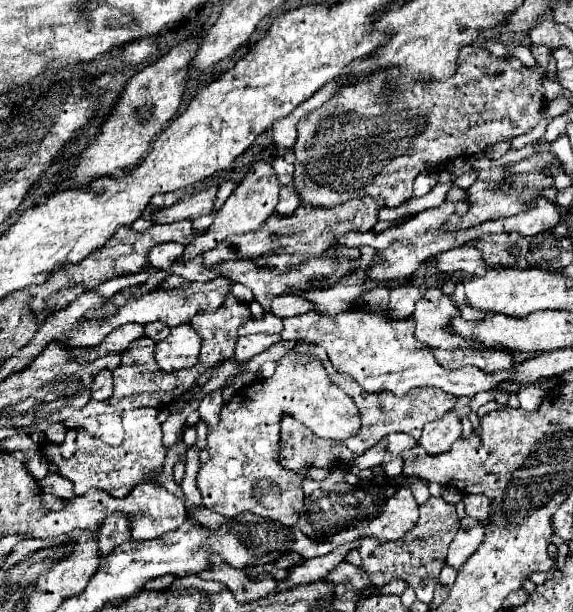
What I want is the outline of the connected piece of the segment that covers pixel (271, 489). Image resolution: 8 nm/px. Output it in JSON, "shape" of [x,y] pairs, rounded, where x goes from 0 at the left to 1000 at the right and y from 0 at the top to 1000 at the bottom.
{"shape":[[[506,572],[499,582],[485,588],[485,601],[478,614],[419,634],[405,647],[405,654],[387,663],[384,690],[377,693],[377,699],[363,703],[366,752],[349,761],[346,784],[342,784],[342,794],[353,807],[360,830],[387,843],[398,843],[398,846],[412,846],[426,837],[436,837],[443,843],[454,843],[475,853],[489,853],[496,859],[517,856],[527,824],[531,824],[527,784],[543,763],[536,760],[524,771],[511,771],[496,768],[485,758],[485,719],[489,719],[485,706],[489,706],[489,686],[496,680],[513,680],[515,685],[534,693],[551,712],[579,716],[579,719],[611,716],[628,699],[628,680],[625,680],[625,667],[618,654],[600,637],[593,637],[590,627],[583,627],[572,618],[558,585],[551,578],[520,578]]]}

